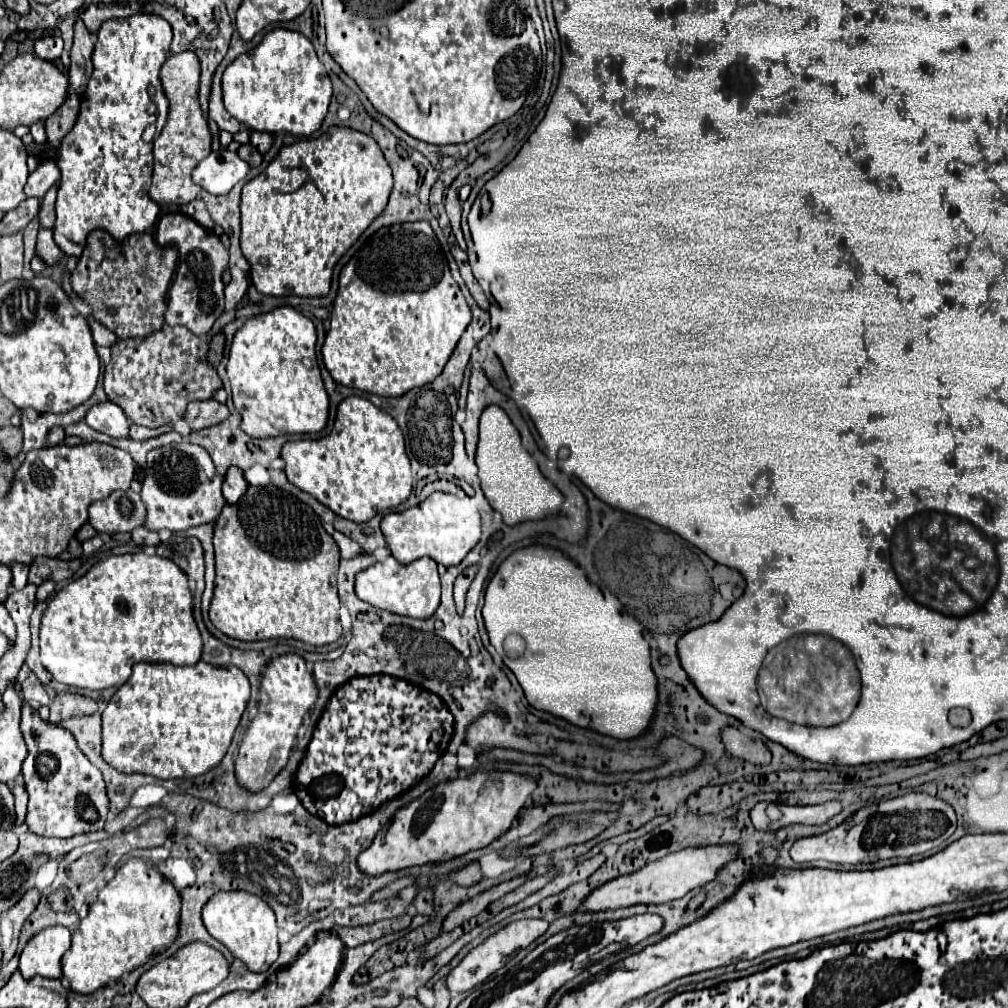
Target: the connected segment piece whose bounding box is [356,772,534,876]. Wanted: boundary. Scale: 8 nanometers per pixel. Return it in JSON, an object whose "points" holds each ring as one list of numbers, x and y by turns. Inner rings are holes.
{"points":[[476,772,470,778,446,780,434,786,432,790,428,790,422,798,408,804,406,808,400,808,394,814,386,832,380,832,380,836,376,836,372,846,358,854,356,864,366,876,380,876,384,872,398,872,398,870,422,866,428,862,448,862,472,850,480,850,492,844,502,834,506,834,506,830,510,830,510,826,520,816,532,792,534,792,534,780,528,776,512,774,512,772]]}

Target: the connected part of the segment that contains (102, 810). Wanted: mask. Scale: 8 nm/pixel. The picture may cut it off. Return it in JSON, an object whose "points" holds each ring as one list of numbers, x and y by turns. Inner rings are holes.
{"points":[[22,706,22,736,28,746,28,756,22,766,26,790,30,794,28,802,28,814,26,814,26,826,30,832,38,836,56,836,56,838,70,838,74,834,86,834,86,832,96,832,102,830,106,824,106,814,108,814,108,794,104,788,104,780,100,770,92,766,92,762,84,756,84,752,78,748,74,736,56,724,44,722,40,714,34,714,30,706]]}

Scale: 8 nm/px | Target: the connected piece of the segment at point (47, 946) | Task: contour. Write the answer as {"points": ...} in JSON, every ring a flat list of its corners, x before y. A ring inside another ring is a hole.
{"points":[[54,926,38,932,20,956,20,972,26,980,34,976,60,978,60,958,70,948,70,932,64,926]]}

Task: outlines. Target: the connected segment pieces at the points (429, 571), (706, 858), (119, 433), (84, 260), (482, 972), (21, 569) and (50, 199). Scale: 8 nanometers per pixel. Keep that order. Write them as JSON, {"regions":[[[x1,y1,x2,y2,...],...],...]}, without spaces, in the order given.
{"regions":[[[388,556,384,562,376,562,358,574,356,596,380,610,388,610,400,616,422,620,432,618,440,606,440,578,436,562,432,558,420,558,410,564,398,564,392,556]],[[716,844,716,846,700,846,700,848,684,848,678,852,670,852,662,856,656,862,646,864,642,870,634,874,626,874,620,878,614,878,600,888,596,888,586,900,584,908,586,910,614,910,614,908,626,908,634,904,660,904,660,902,670,902,686,896,690,890,704,886,706,882,712,882,718,872,738,856,738,848,732,844]],[[102,402,92,406,84,422,102,434,108,434,114,438,128,438,130,420,122,412,122,408,114,402]],[[94,230,88,236,86,248,78,258,78,266,72,272,72,288,74,292,86,300,92,308,92,316,102,322,108,330,112,330,118,338,144,338,152,332,160,330,164,324,166,312,166,292,170,288,172,276,177,268,178,251,174,246,158,246,154,242,152,232,130,234,126,240,114,240,106,230]],[[518,920,502,928,500,932,492,934,488,940,484,940,480,946,476,946,446,978,446,986,450,992,466,992,472,990,476,984,484,982,488,976,492,976,498,968,502,968,502,958,510,956,514,950,528,948,538,936,542,936,548,930,546,920]],[[14,564,12,566,12,588,14,590,20,590,20,588,24,588,26,586,26,582,28,582,28,568,24,566,24,564]],[[58,184,52,186,46,196,42,198,42,208,40,208,40,214,38,214,38,220,44,228,52,228,54,226,54,220,56,220,56,212,54,212,54,202,56,202,56,192,58,192]]]}

